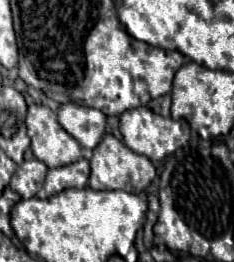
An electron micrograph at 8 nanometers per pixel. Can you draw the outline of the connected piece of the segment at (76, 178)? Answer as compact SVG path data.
M81 158L73 164L67 164L67 166L61 166L61 168L51 168L47 172L43 188L45 188L47 196L51 196L51 194L61 192L63 188L85 188L87 180L89 180L87 160Z

